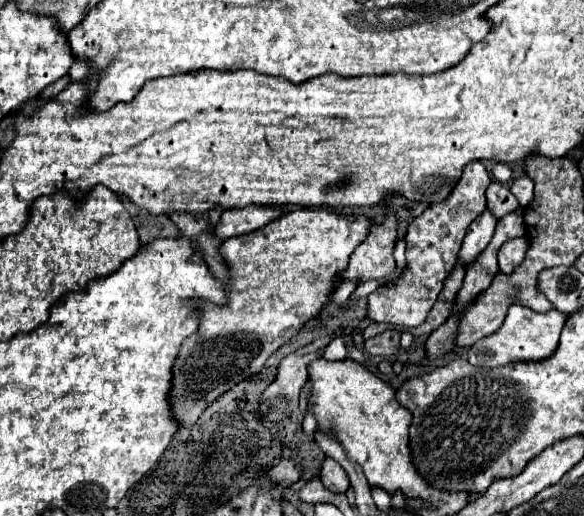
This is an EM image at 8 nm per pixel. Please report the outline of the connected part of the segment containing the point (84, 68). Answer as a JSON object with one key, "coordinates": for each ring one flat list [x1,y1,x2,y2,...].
{"coordinates":[[75,62,75,64,69,68,69,72,67,72,69,84,75,84,75,82,83,80,83,78,87,76,87,72,89,72,89,66,87,66,85,62]]}

